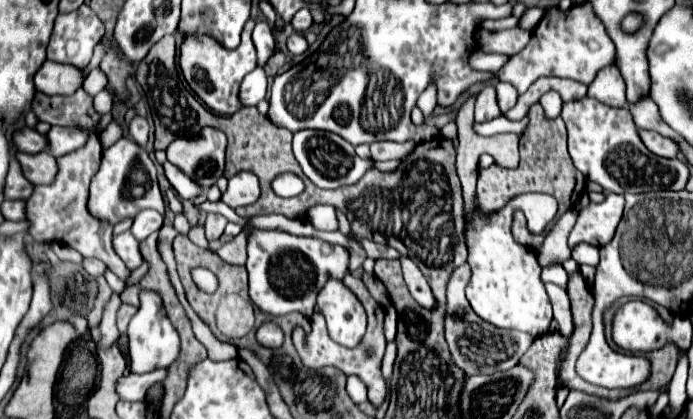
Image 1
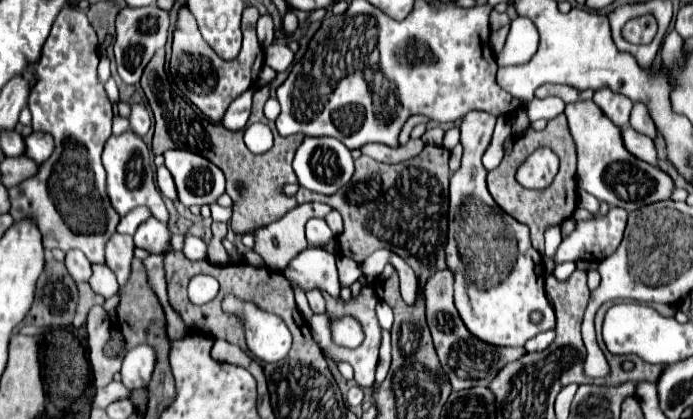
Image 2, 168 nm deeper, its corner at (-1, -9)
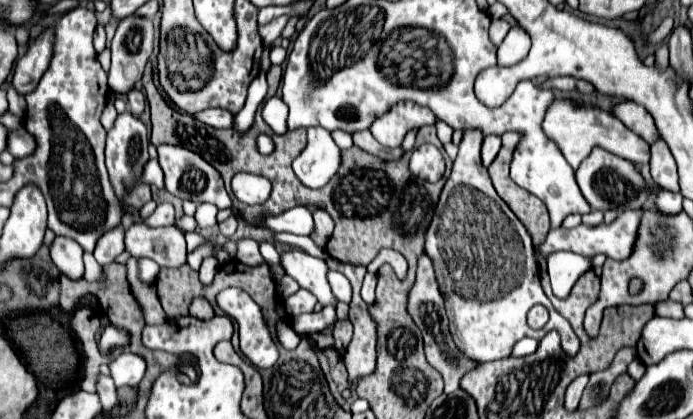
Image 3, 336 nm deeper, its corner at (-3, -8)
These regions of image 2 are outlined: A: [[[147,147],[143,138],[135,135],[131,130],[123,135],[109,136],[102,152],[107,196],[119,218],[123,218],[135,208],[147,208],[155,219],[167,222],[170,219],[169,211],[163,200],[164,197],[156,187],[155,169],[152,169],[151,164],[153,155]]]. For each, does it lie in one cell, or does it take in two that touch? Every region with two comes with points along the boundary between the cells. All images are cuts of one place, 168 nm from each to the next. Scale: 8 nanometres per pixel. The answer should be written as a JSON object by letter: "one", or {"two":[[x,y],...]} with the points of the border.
{"A":"one"}

